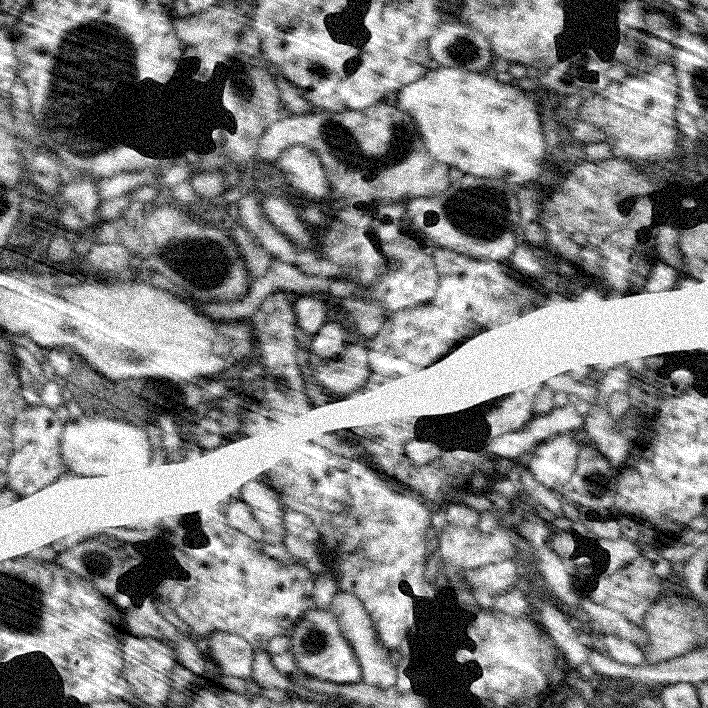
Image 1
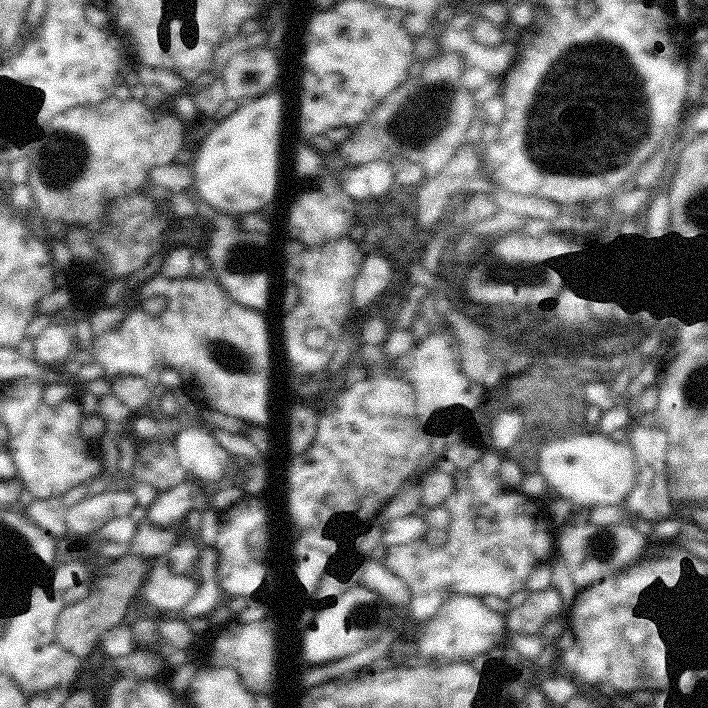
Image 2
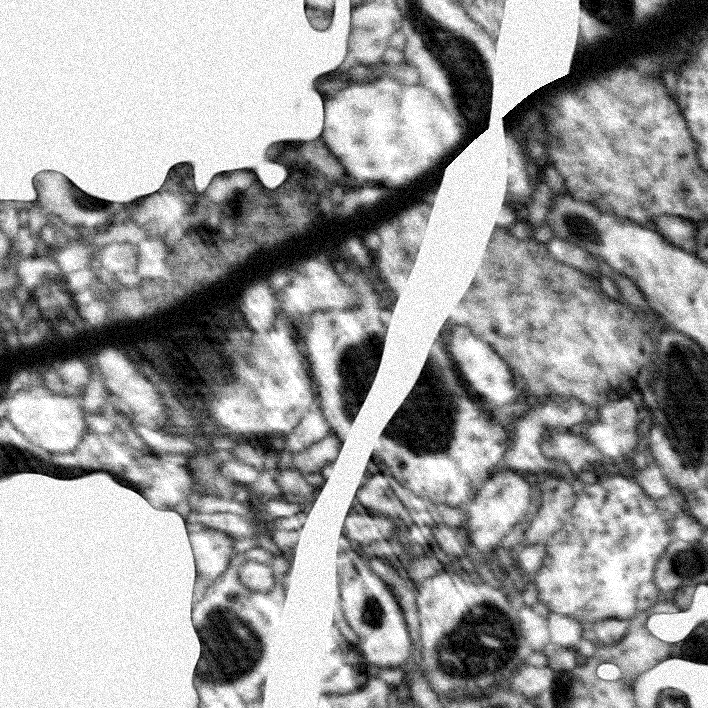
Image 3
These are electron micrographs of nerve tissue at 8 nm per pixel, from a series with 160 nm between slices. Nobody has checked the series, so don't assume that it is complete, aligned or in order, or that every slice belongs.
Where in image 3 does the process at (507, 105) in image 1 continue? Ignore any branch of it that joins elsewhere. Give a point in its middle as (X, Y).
(406, 138)

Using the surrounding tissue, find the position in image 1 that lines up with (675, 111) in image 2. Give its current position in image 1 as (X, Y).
(21, 103)

